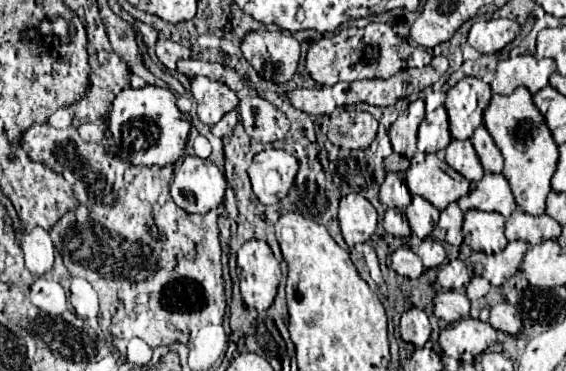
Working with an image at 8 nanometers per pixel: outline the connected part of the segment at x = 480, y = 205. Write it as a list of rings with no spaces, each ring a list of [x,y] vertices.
[[[484,174],[484,178],[480,182],[474,182],[472,190],[458,200],[458,206],[462,212],[466,210],[500,212],[506,218],[516,210],[510,184],[502,174]]]

